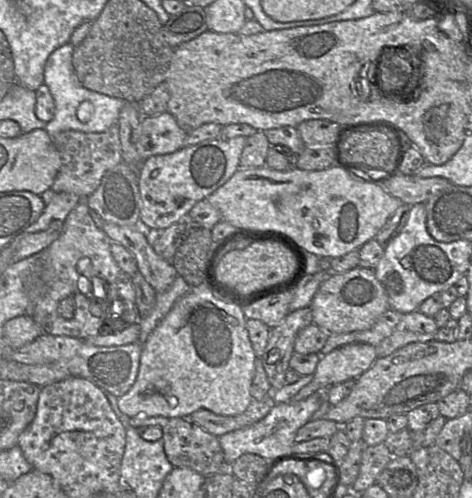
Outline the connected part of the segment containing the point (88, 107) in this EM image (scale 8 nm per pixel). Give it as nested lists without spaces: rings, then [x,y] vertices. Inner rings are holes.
[[[70,43],[59,47],[50,54],[44,67],[44,85],[50,91],[55,103],[55,114],[53,119],[45,125],[45,131],[53,136],[58,132],[75,130],[83,133],[101,133],[118,124],[118,118],[125,101],[109,97],[83,88],[77,82],[72,66],[72,55],[75,47]],[[77,112],[84,114],[88,122],[80,122]]]

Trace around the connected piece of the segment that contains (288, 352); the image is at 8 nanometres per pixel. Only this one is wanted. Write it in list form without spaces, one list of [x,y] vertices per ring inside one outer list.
[[[309,307],[290,311],[281,323],[270,329],[268,342],[261,357],[269,384],[278,390],[286,384],[285,374],[294,353],[294,342],[298,333],[313,323]]]

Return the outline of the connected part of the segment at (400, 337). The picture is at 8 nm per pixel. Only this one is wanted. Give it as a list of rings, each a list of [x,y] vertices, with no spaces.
[[[418,310],[410,313],[404,313],[391,335],[383,339],[377,346],[374,346],[377,357],[386,357],[409,343],[434,340],[438,329],[439,327],[436,325],[433,316],[426,316]]]

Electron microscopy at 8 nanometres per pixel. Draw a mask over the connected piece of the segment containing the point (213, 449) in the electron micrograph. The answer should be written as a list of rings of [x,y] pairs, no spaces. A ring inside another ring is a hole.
[[[134,417],[127,423],[128,427],[141,428],[144,426],[158,426],[162,430],[164,452],[174,467],[190,468],[197,473],[208,477],[226,470],[224,454],[218,437],[208,433],[203,428],[188,419],[174,417]]]

